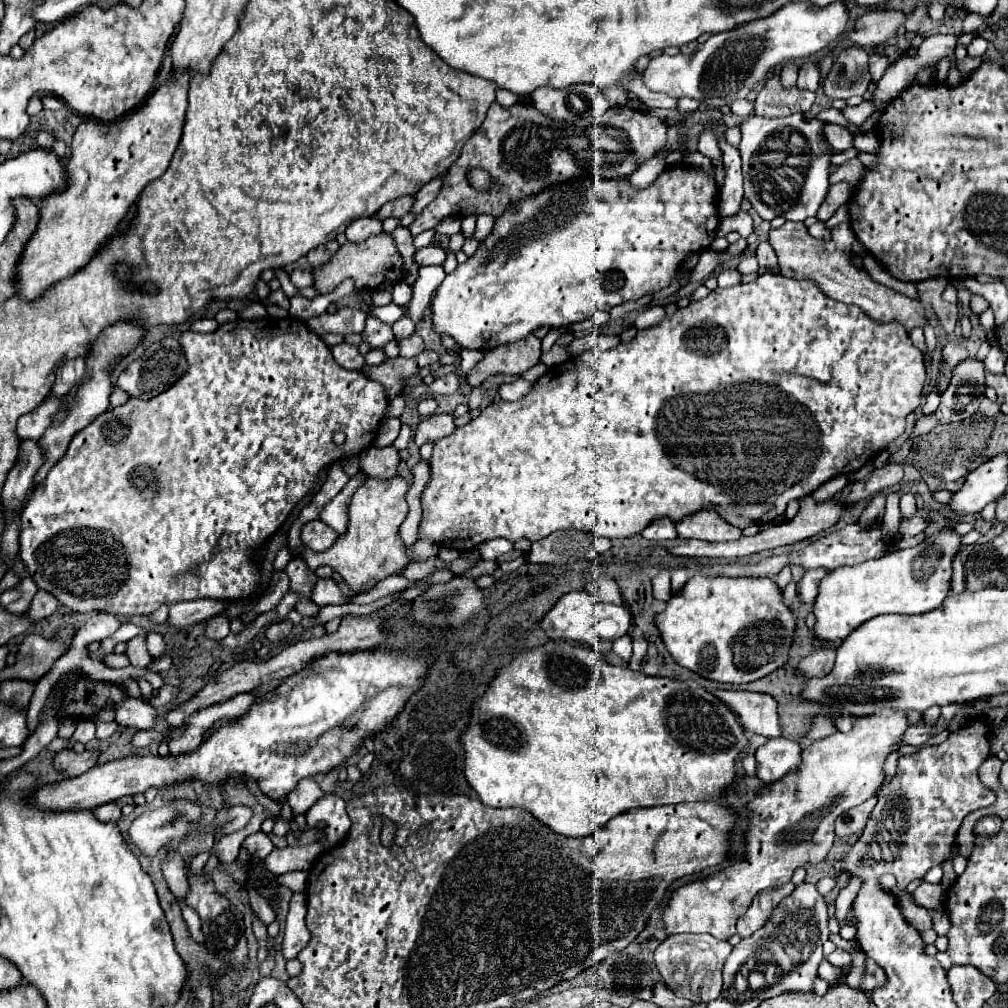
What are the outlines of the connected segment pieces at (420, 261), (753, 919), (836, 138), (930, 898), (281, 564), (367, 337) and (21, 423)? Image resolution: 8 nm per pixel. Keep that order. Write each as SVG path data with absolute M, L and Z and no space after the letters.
M426 246L426 248L420 248L416 250L414 254L414 260L418 266L430 266L430 264L442 264L446 258L446 252L444 248L438 248L438 246Z
M788 882L780 888L774 888L774 890L768 890L766 896L764 892L754 900L754 904L748 908L748 912L738 920L738 936L746 938L750 936L752 932L760 930L764 926L764 922L768 920L768 916L772 914L772 910L780 904L782 898L786 898L790 892L794 890L794 884Z
M826 124L824 126L824 136L828 136L828 142L832 142L832 148L836 152L852 148L852 134L846 128L842 128L842 126Z
M922 882L914 892L914 902L922 908L928 908L928 910L942 910L944 906L944 888L940 884L928 884L928 882Z
M282 547L278 554L276 555L276 558L274 560L274 569L277 571L282 571L286 568L288 562L291 560L292 555L290 553L290 550L288 547Z
M368 316L366 326L364 326L364 330L362 330L362 340L368 342L372 348L382 348L386 342L394 340L392 326L384 324L384 322L378 320L376 316Z
M50 398L44 404L40 404L36 410L24 414L18 420L16 436L20 440L38 440L44 434L44 430L48 428L48 424L52 422L52 418L58 412L62 402L64 402L64 398Z

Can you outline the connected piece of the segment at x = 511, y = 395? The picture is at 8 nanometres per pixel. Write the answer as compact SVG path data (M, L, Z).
M516 378L514 382L510 382L510 384L506 384L504 388L500 388L500 396L502 396L502 400L512 400L512 402L516 402L516 400L520 400L522 396L526 396L530 390L532 390L532 384L530 384L528 380Z

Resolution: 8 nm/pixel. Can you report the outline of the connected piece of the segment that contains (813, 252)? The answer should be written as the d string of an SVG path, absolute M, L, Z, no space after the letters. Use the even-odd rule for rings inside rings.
M784 222L780 228L772 228L768 242L776 250L782 276L792 278L792 280L808 278L808 280L816 282L828 298L834 298L844 304L856 304L872 320L876 320L880 324L900 322L908 332L912 332L912 328L916 328L916 326L922 328L926 324L926 312L920 306L920 302L910 300L908 296L894 292L892 288L886 288L886 286L874 282L864 270L858 270L850 262L850 254L844 252L838 242L812 238L808 234L808 230L804 228L804 222Z

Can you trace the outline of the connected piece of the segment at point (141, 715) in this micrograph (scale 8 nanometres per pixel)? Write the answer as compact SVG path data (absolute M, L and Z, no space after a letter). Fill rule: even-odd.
M124 698L120 706L116 706L116 722L128 728L138 728L138 730L148 730L152 728L156 718L156 710L146 704L144 700L132 700Z

